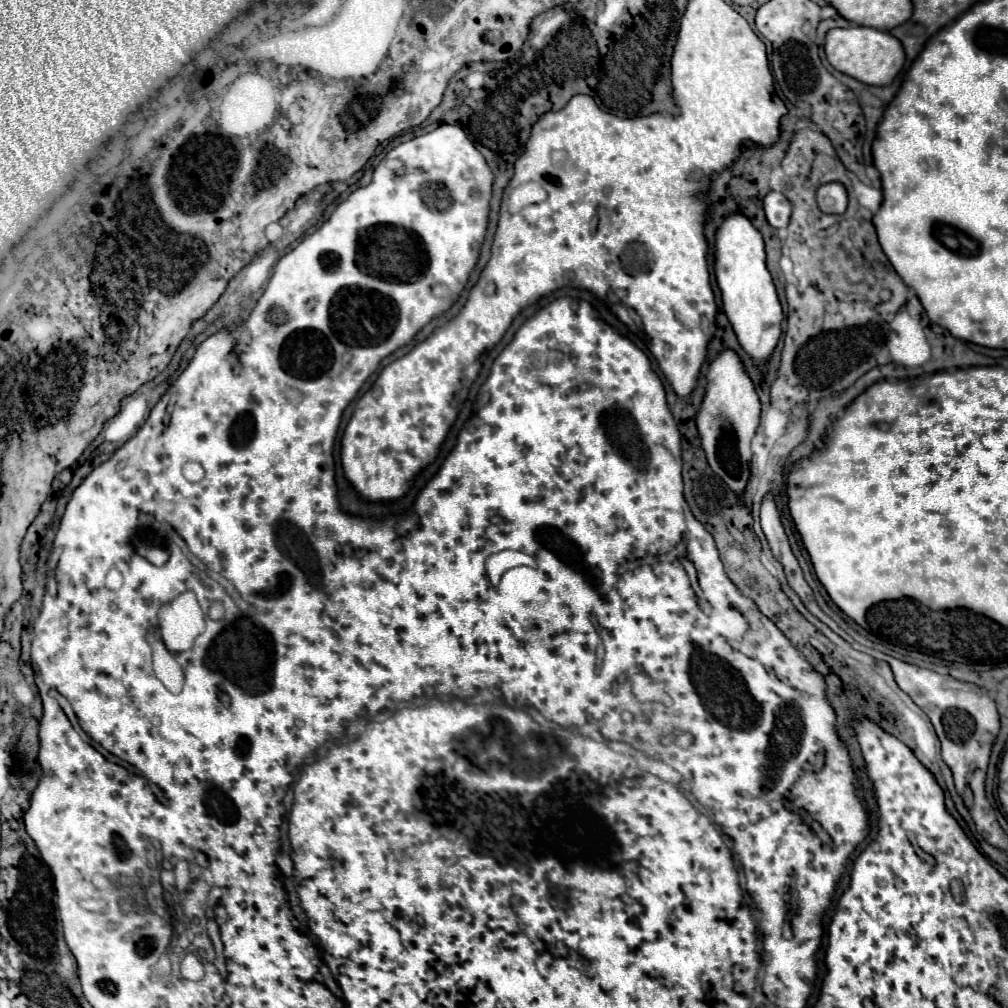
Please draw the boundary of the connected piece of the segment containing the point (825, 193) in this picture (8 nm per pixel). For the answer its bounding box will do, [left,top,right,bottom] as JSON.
[816,182,848,214]

